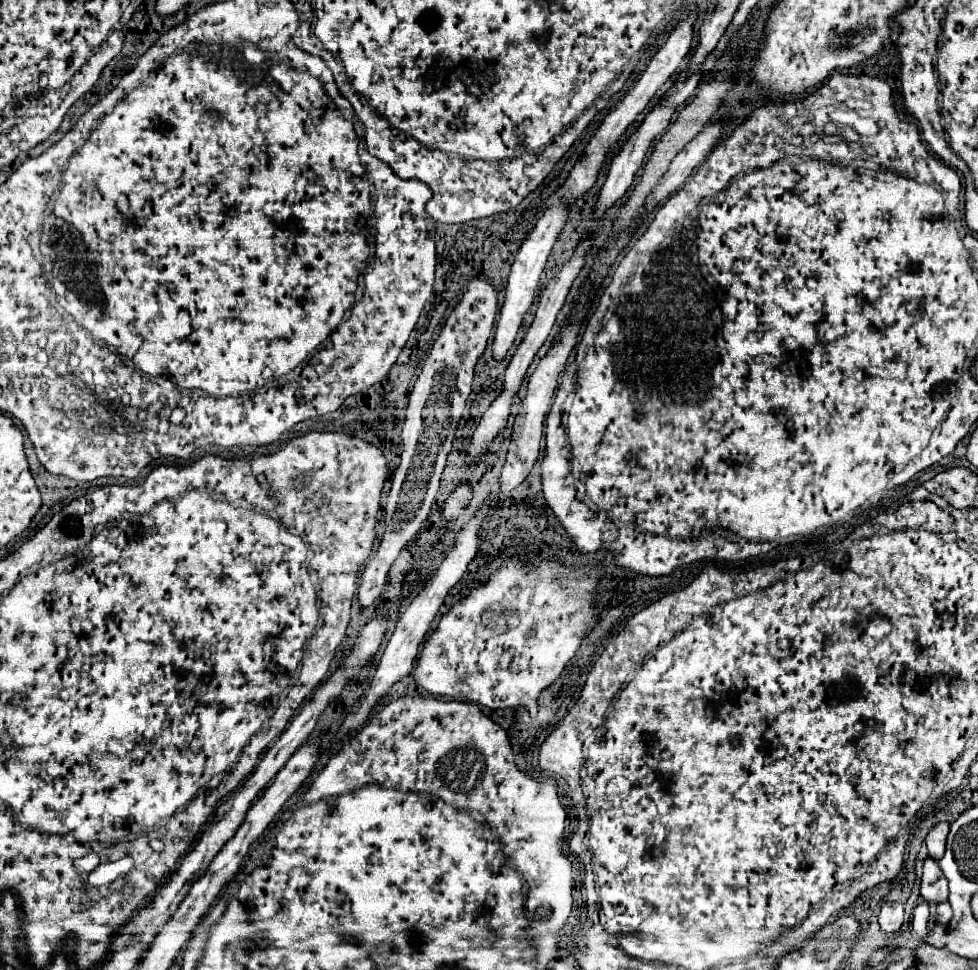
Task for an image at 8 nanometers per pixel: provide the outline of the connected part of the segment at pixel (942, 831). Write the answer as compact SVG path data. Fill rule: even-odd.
M937 823L937 825L927 833L925 845L927 845L929 855L931 855L933 859L941 859L941 857L943 857L947 833L949 833L949 823Z

